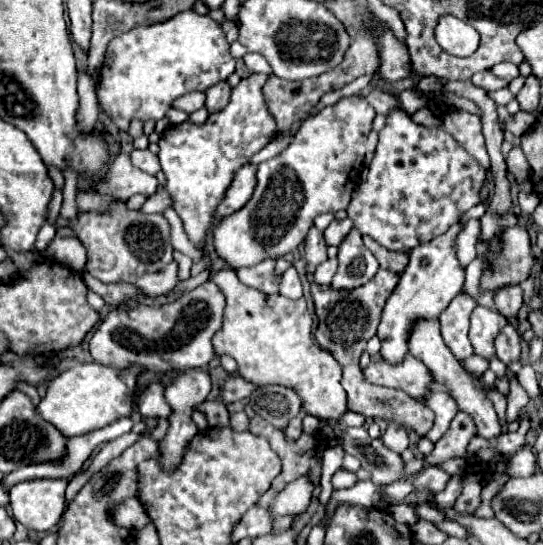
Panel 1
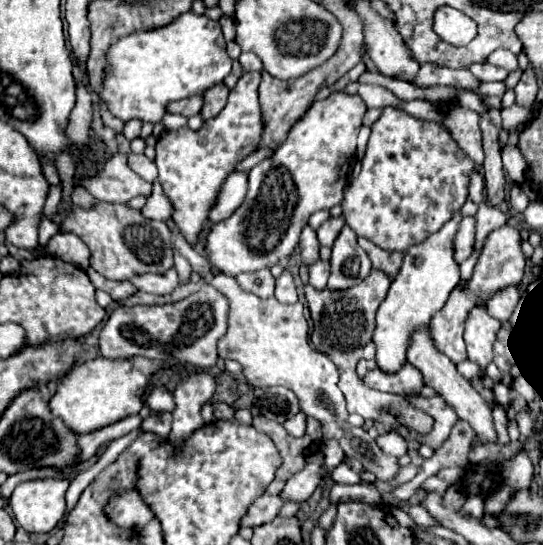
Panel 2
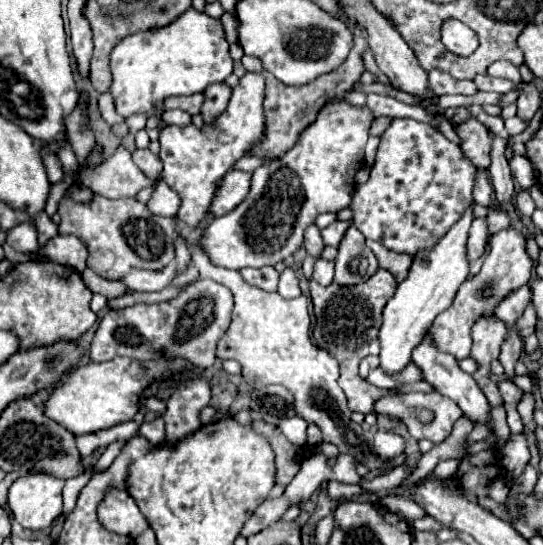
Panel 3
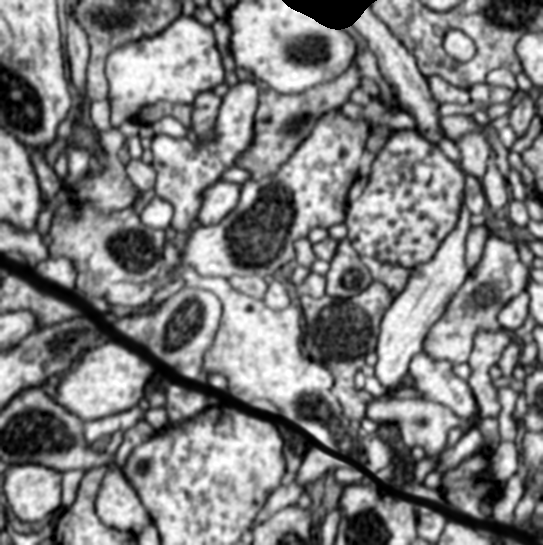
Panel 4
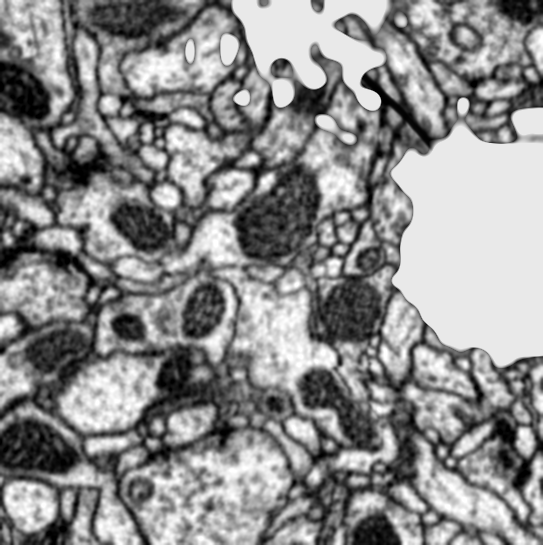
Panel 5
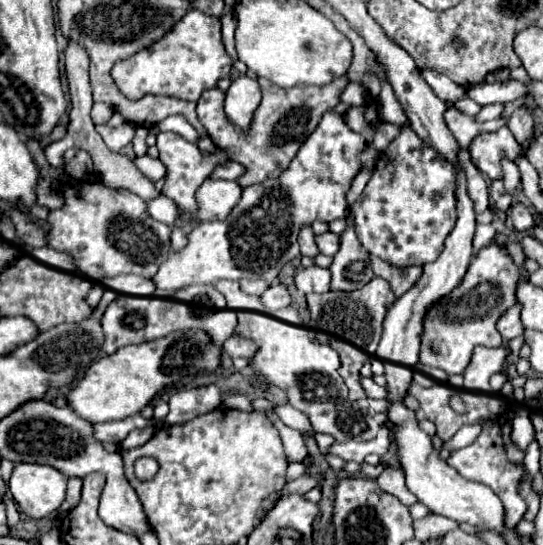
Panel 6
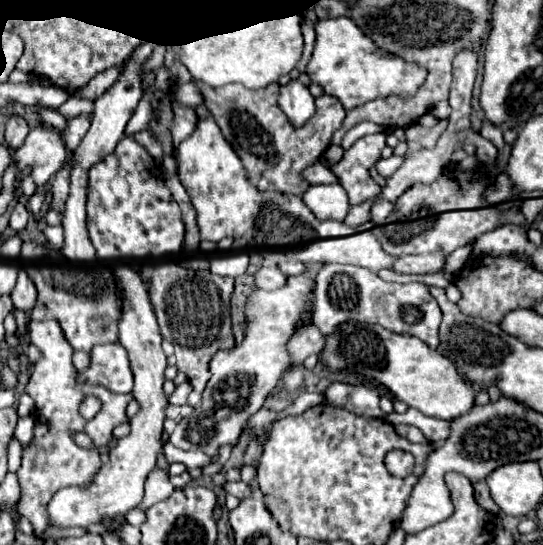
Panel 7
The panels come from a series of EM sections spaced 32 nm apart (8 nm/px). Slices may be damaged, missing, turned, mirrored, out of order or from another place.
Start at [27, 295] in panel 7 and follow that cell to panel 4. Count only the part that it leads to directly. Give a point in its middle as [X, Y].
[512, 317]

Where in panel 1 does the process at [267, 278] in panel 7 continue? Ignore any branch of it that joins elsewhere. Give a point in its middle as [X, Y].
[291, 286]

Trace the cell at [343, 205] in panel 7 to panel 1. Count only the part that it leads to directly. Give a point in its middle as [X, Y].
[242, 190]

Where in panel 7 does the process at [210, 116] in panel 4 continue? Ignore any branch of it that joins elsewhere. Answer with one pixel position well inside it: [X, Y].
[274, 154]

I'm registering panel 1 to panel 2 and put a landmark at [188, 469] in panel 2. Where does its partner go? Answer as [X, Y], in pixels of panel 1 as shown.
[183, 477]

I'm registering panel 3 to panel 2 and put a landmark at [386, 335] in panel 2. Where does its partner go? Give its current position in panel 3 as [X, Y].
[391, 331]

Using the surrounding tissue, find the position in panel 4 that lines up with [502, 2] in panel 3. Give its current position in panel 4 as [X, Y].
[501, 9]

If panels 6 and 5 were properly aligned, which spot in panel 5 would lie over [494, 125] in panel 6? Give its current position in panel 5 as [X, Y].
[493, 124]

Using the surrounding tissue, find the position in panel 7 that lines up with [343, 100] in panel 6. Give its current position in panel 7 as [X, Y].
[193, 101]

